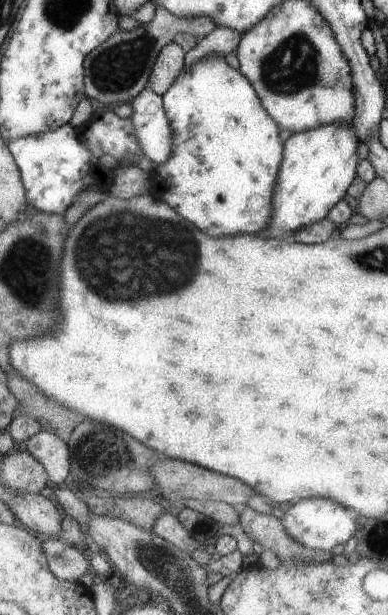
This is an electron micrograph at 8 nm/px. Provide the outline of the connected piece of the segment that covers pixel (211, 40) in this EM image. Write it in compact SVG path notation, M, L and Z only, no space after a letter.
M227 26L215 28L206 37L197 42L196 46L185 53L185 68L191 68L200 59L209 53L217 53L226 55L232 51L236 51L241 38L238 30Z

